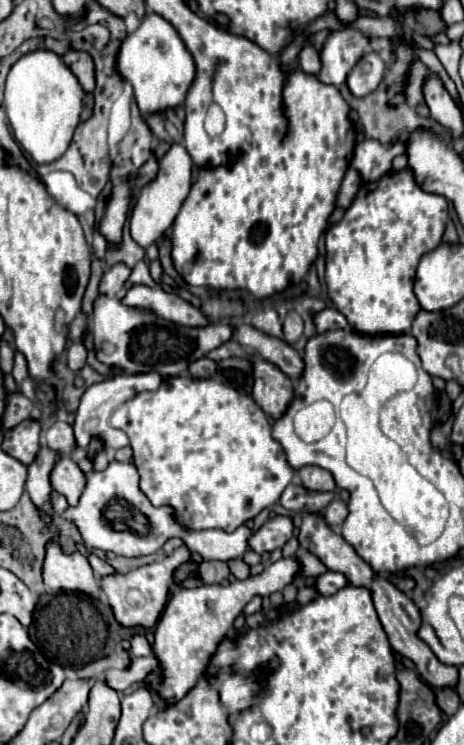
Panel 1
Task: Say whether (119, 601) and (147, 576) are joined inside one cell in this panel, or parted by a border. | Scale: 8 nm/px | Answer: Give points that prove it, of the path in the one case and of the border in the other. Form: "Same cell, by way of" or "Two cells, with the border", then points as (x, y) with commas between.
Same cell, by way of (127, 582)

